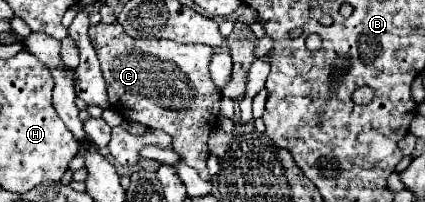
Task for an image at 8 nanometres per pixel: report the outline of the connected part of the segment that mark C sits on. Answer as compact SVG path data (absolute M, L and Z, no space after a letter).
M118 21L112 25L100 23L96 27L90 27L90 41L92 41L92 47L96 49L96 55L106 79L110 107L116 109L124 119L138 121L148 127L170 133L174 151L182 157L182 161L190 165L192 169L196 169L202 179L210 179L210 173L206 169L206 159L210 155L206 147L206 139L212 133L212 129L218 127L220 101L222 101L222 93L212 83L210 71L208 71L214 49L210 45L180 45L166 39L152 39L152 41L132 39L126 35L122 25L118 25Z

